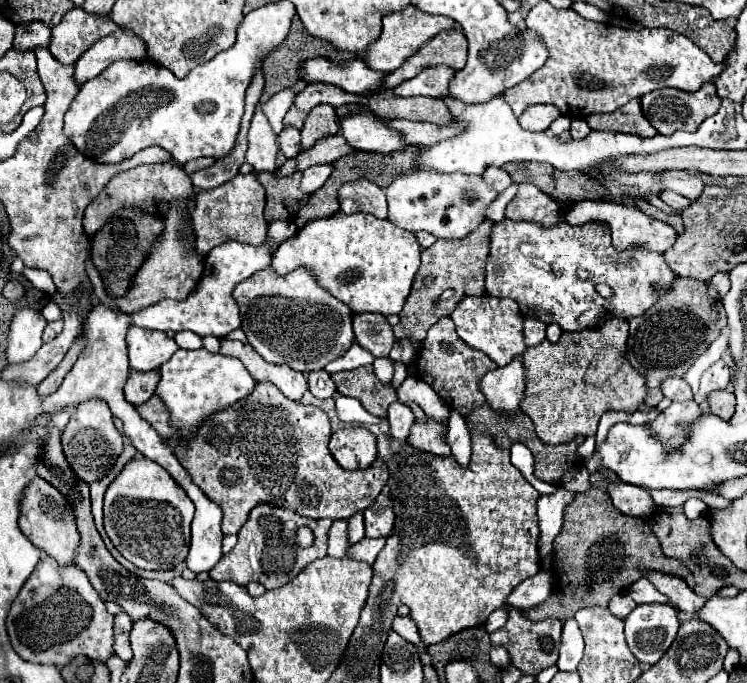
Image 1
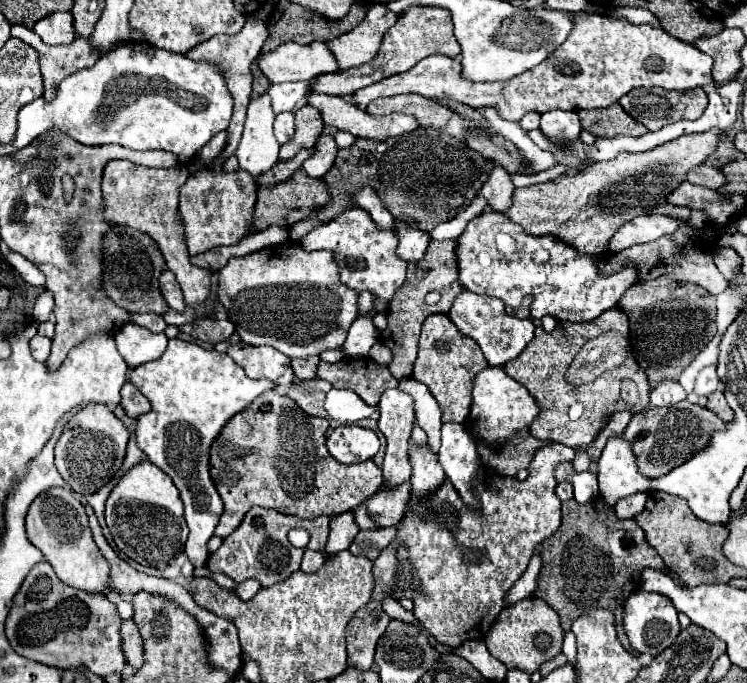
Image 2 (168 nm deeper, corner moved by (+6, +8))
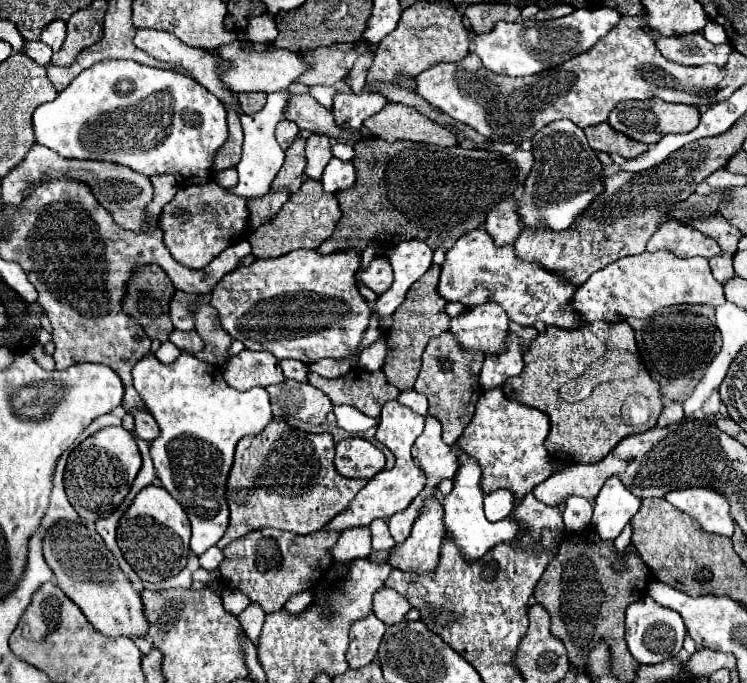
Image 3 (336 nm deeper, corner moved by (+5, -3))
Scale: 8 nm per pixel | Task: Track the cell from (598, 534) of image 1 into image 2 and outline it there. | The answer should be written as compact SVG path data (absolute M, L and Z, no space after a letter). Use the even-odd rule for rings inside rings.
M596 497L584 505L578 501L562 503L562 525L550 537L550 541L542 543L542 569L538 577L536 597L542 597L562 621L564 631L568 631L580 615L586 615L590 609L610 609L616 617L616 631L622 647L638 657L632 649L624 627L622 627L622 609L630 593L640 589L640 575L644 569L660 569L672 575L674 581L682 585L674 573L670 573L660 555L648 545L644 531L632 519L618 519L612 509L602 505L602 499Z

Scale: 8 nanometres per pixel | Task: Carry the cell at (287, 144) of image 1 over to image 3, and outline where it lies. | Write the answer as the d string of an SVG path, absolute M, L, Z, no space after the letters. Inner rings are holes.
M281 120L281 122L277 124L277 142L279 142L279 146L281 146L283 150L287 150L287 148L291 146L291 142L295 140L297 134L299 134L299 128L297 128L293 122Z

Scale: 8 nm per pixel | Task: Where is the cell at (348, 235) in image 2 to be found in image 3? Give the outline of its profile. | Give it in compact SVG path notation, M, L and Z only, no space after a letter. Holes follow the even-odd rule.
M375 256L367 268L357 270L355 280L357 280L357 284L367 286L377 296L381 296L391 286L391 264L389 264L389 260L385 256Z

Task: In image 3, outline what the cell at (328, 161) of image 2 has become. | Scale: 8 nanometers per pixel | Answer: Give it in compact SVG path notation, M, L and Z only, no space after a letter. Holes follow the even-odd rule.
M311 134L307 138L305 156L307 156L305 174L311 180L321 180L321 174L323 174L327 162L333 158L333 154L331 154L331 138L327 138L323 134Z

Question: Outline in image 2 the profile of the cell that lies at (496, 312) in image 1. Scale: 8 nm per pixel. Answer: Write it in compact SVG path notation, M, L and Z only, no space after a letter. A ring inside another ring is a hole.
M462 291L454 299L454 305L448 317L454 321L454 325L464 335L472 337L480 345L490 367L500 367L516 359L524 351L524 347L530 343L530 339L534 337L534 323L530 319L518 319L518 317L508 315L504 311L504 303L498 301L496 297L480 297L470 291Z

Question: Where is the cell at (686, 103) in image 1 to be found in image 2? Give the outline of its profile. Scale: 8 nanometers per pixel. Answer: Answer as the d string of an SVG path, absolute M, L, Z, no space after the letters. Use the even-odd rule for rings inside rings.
M654 87L654 89L632 89L618 103L632 119L646 125L648 131L658 131L664 125L676 123L680 119L698 119L708 105L708 97L700 87L692 91L666 91L662 87Z

